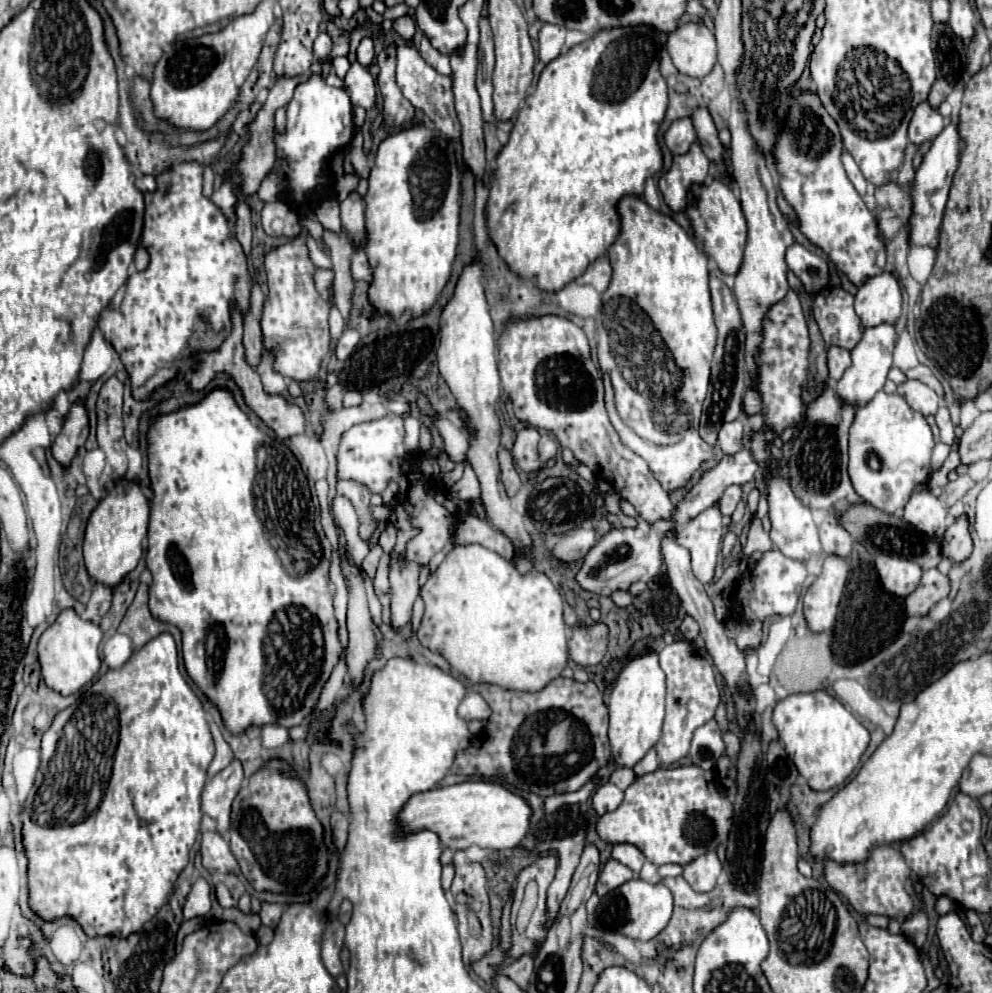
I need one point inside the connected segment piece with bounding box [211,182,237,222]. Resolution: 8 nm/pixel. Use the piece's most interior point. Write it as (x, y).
(224, 198)

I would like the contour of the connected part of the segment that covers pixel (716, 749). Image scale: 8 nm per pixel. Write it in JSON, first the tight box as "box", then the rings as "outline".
{"box":[689,720,725,770],"outline":[[[709,720],[705,726],[697,728],[691,740],[689,758],[695,766],[703,770],[713,770],[715,762],[725,754],[725,742],[715,720]]]}

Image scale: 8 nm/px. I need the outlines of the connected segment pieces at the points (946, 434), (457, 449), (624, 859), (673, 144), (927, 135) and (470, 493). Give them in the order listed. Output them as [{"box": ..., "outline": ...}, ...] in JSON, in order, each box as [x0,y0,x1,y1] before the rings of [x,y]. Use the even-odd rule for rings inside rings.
[{"box":[935,406,955,446],"outline":[[[941,406],[939,412],[935,414],[935,422],[939,426],[939,434],[941,434],[941,442],[951,446],[953,440],[955,440],[955,430],[953,430],[953,422],[949,418],[949,410],[947,406]]]},{"box":[437,418,469,462],"outline":[[[439,418],[437,420],[437,428],[441,432],[441,438],[443,438],[443,448],[445,452],[451,456],[453,462],[461,462],[467,458],[465,450],[469,446],[469,438],[467,438],[467,432],[461,430],[459,426],[455,426],[449,418]]]},{"box":[611,842,645,872],"outline":[[[623,842],[623,844],[613,844],[611,856],[613,856],[615,860],[619,860],[621,864],[629,866],[629,868],[635,870],[635,872],[641,870],[641,866],[643,866],[643,862],[645,862],[645,856],[641,854],[641,850],[639,850],[637,846],[633,846],[633,844],[627,844],[627,842]]]},{"box":[665,118,695,154],"outline":[[[689,118],[675,120],[665,132],[665,146],[673,154],[685,154],[693,142],[695,142],[695,130]]]},{"box":[909,102,945,144],"outline":[[[921,102],[915,108],[915,114],[909,124],[909,140],[921,144],[923,140],[933,140],[945,128],[945,118],[929,102]]]},{"box":[450,465,481,501],"outline":[[[467,465],[464,468],[465,480],[460,480],[452,486],[450,493],[453,497],[465,501],[476,500],[481,498],[481,489],[479,480],[471,468]]]}]

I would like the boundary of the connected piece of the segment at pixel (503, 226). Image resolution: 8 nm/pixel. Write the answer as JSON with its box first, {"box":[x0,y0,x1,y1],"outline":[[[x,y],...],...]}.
{"box":[487,26,667,292],"outline":[[[649,26],[603,30],[593,40],[577,44],[567,54],[551,60],[545,66],[545,70],[541,72],[537,90],[533,92],[533,96],[527,96],[525,104],[519,108],[517,120],[515,120],[513,130],[509,134],[509,142],[497,154],[497,168],[493,172],[491,192],[489,192],[489,200],[487,200],[487,228],[489,228],[491,242],[495,244],[499,256],[505,260],[509,270],[523,280],[533,282],[533,278],[535,278],[535,286],[539,290],[545,290],[545,292],[561,290],[565,284],[569,284],[577,276],[581,276],[585,272],[585,268],[595,258],[605,254],[619,234],[619,216],[615,212],[615,204],[625,194],[637,194],[637,196],[643,194],[645,180],[661,170],[663,156],[661,156],[661,148],[657,144],[657,130],[659,130],[659,124],[661,124],[665,110],[667,110],[667,86],[665,86],[665,80],[659,72],[659,50],[661,50],[661,46],[663,44],[661,44],[657,32]]]}

